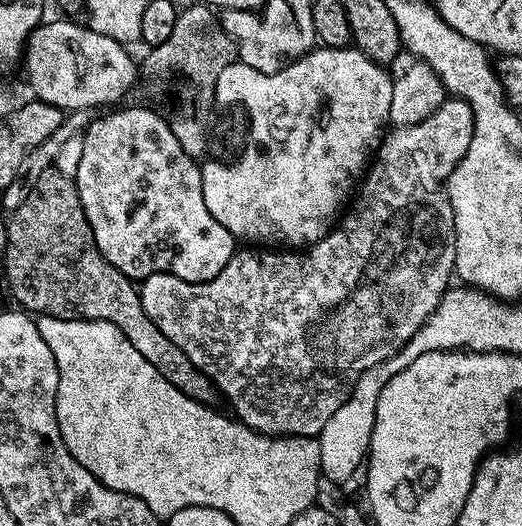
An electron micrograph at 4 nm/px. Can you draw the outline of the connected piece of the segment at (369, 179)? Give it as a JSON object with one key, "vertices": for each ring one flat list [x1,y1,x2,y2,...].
{"vertices":[[446,99,430,116,412,126,391,128,381,138,373,154,372,164,357,186,358,202,355,203,354,210,346,218,345,216,341,218,342,229,331,228,325,237,321,237,309,246,308,251,263,251,258,247,239,248,234,258,210,281,185,281,173,277,171,273,150,273,140,281,142,306,148,319,152,319,152,323,160,327,165,337,172,339,172,343,176,343,176,347,180,347,180,351,184,351,188,359,192,359,194,366,213,381,215,390,221,396,222,393,226,396,227,403,234,408,233,416,243,425,267,435,314,437,321,433,326,420,346,402,358,376,365,369,388,360,399,349,403,349,408,339,412,339,412,335,416,335,418,328,426,322,428,315,432,315,432,311,440,303,446,290,451,288,452,278,455,276,456,239,454,216,450,201,446,198,445,184,450,173,458,165,458,160,464,155,464,151,468,151,468,143,472,143,473,130,472,107,467,101,457,99]]}

